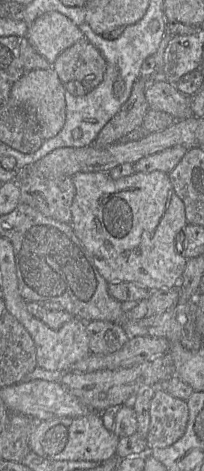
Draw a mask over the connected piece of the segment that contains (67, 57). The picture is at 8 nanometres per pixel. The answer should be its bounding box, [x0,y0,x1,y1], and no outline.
[52,39,107,91]

